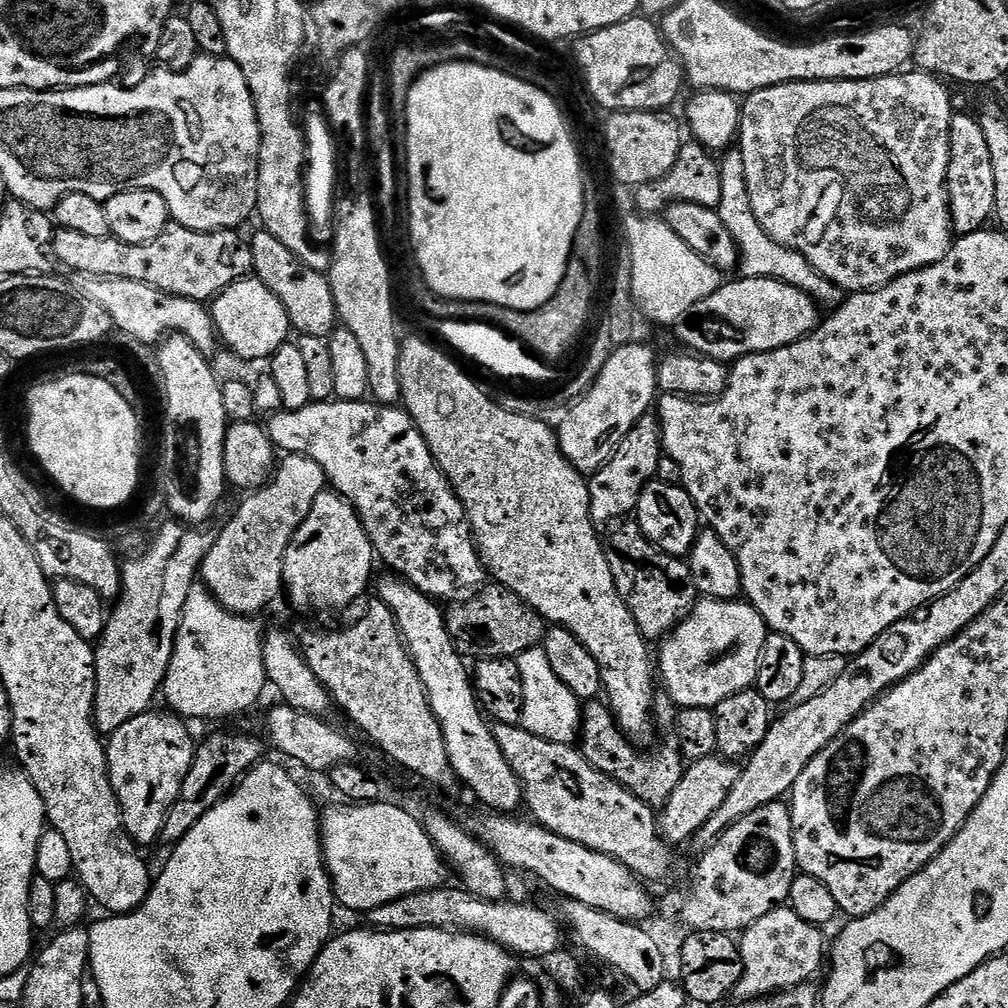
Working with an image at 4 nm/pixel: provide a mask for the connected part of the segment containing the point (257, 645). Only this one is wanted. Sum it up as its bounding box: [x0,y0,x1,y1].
[162,582,268,721]

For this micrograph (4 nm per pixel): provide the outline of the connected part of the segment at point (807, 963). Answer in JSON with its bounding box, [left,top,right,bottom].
[734,906,826,1002]

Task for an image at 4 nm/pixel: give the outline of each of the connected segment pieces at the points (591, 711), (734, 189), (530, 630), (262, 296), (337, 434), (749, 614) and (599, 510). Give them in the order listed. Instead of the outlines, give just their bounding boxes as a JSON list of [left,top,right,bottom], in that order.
[[578,702,686,810],[715,150,843,308],[446,582,545,660],[210,278,292,361],[266,399,485,602],[658,599,770,710],[587,415,663,526]]

